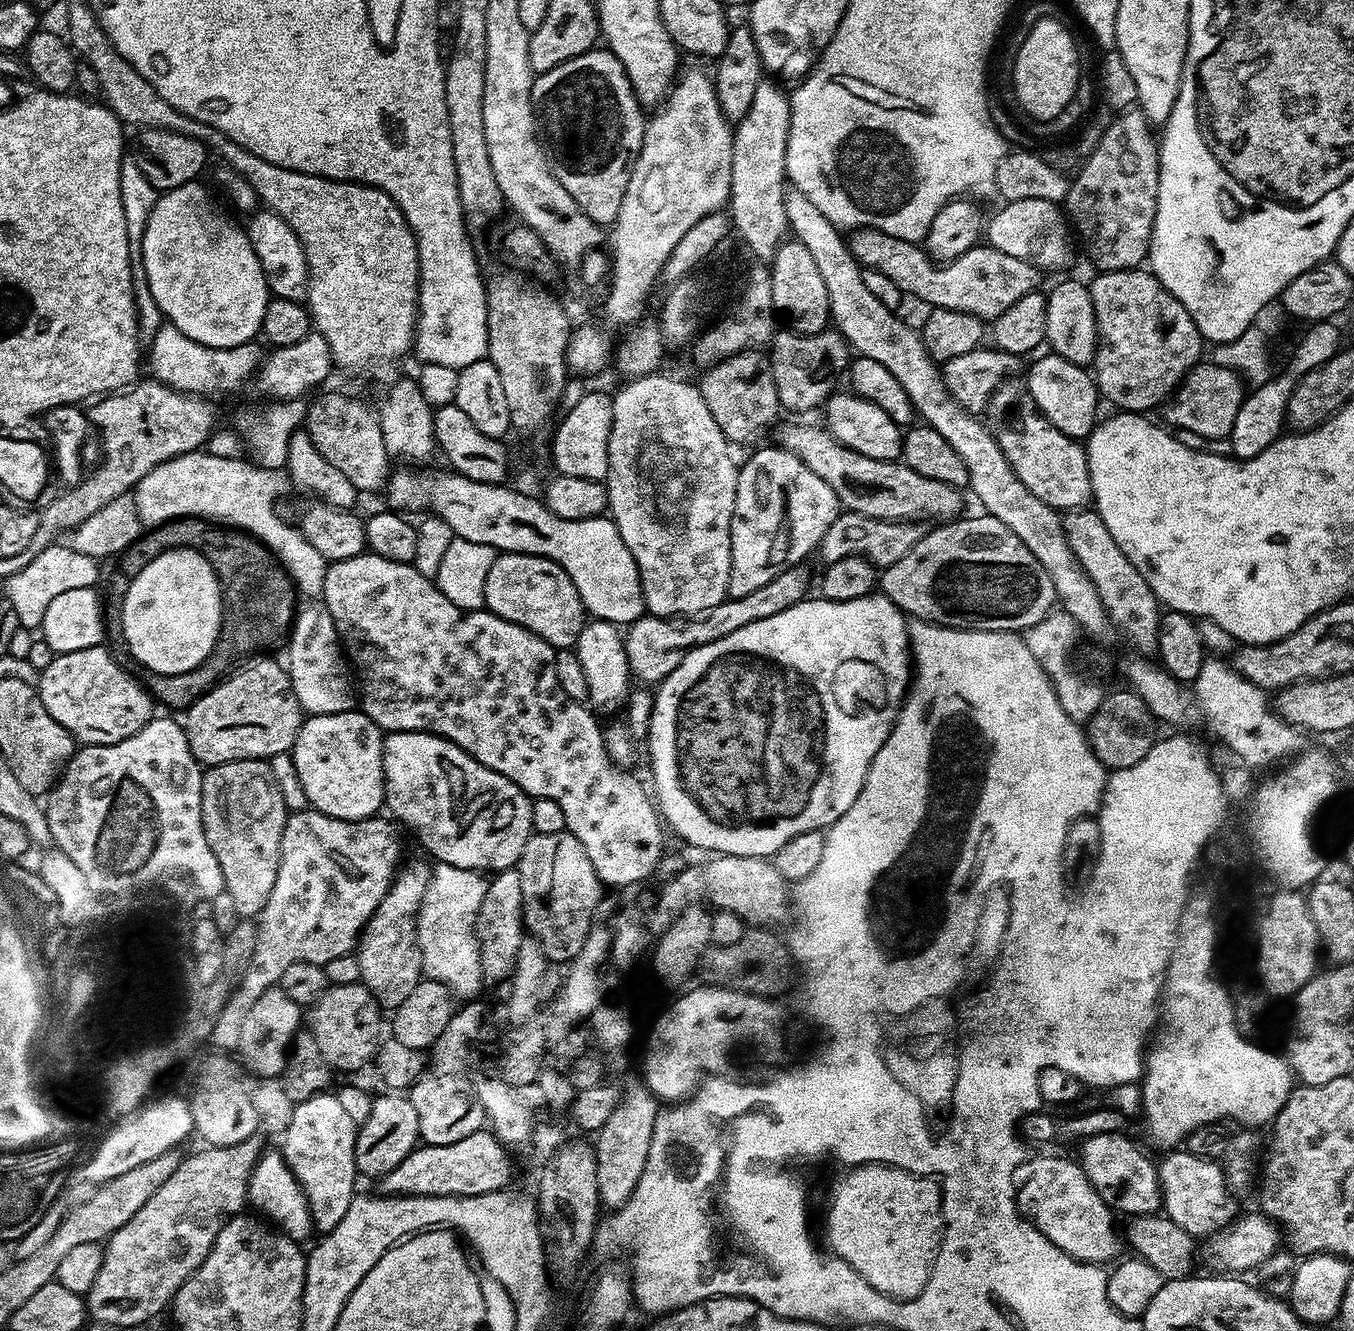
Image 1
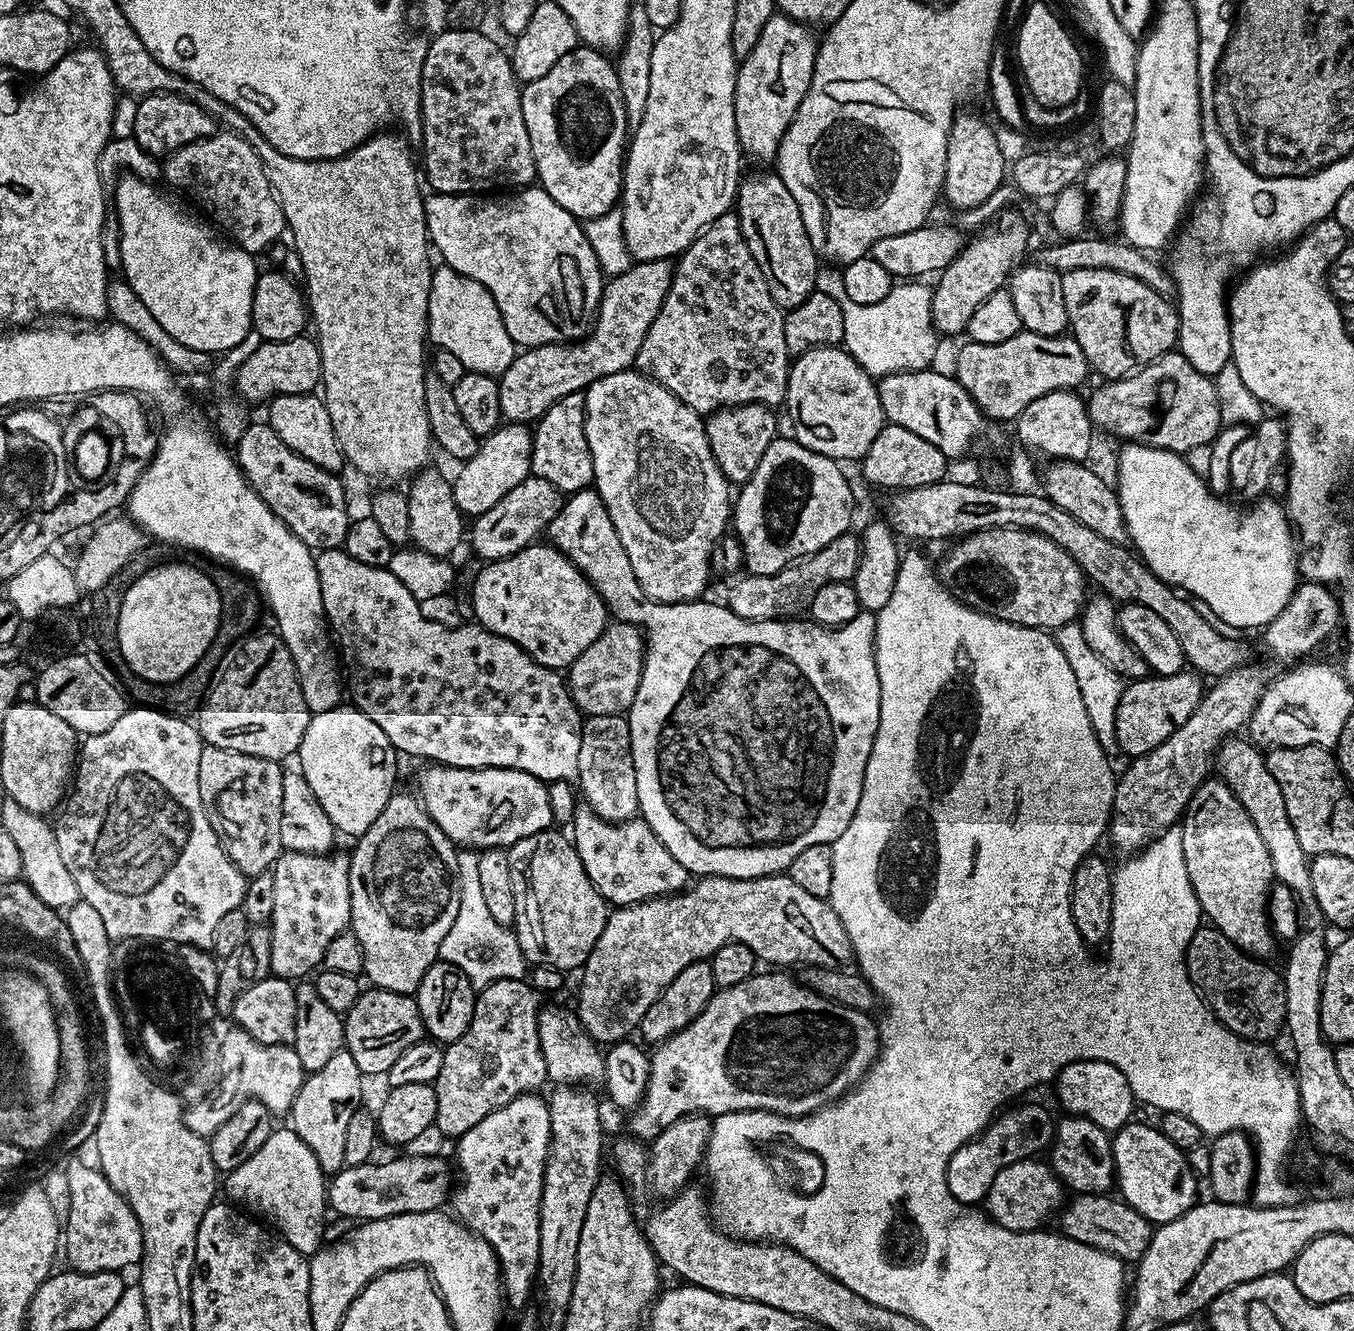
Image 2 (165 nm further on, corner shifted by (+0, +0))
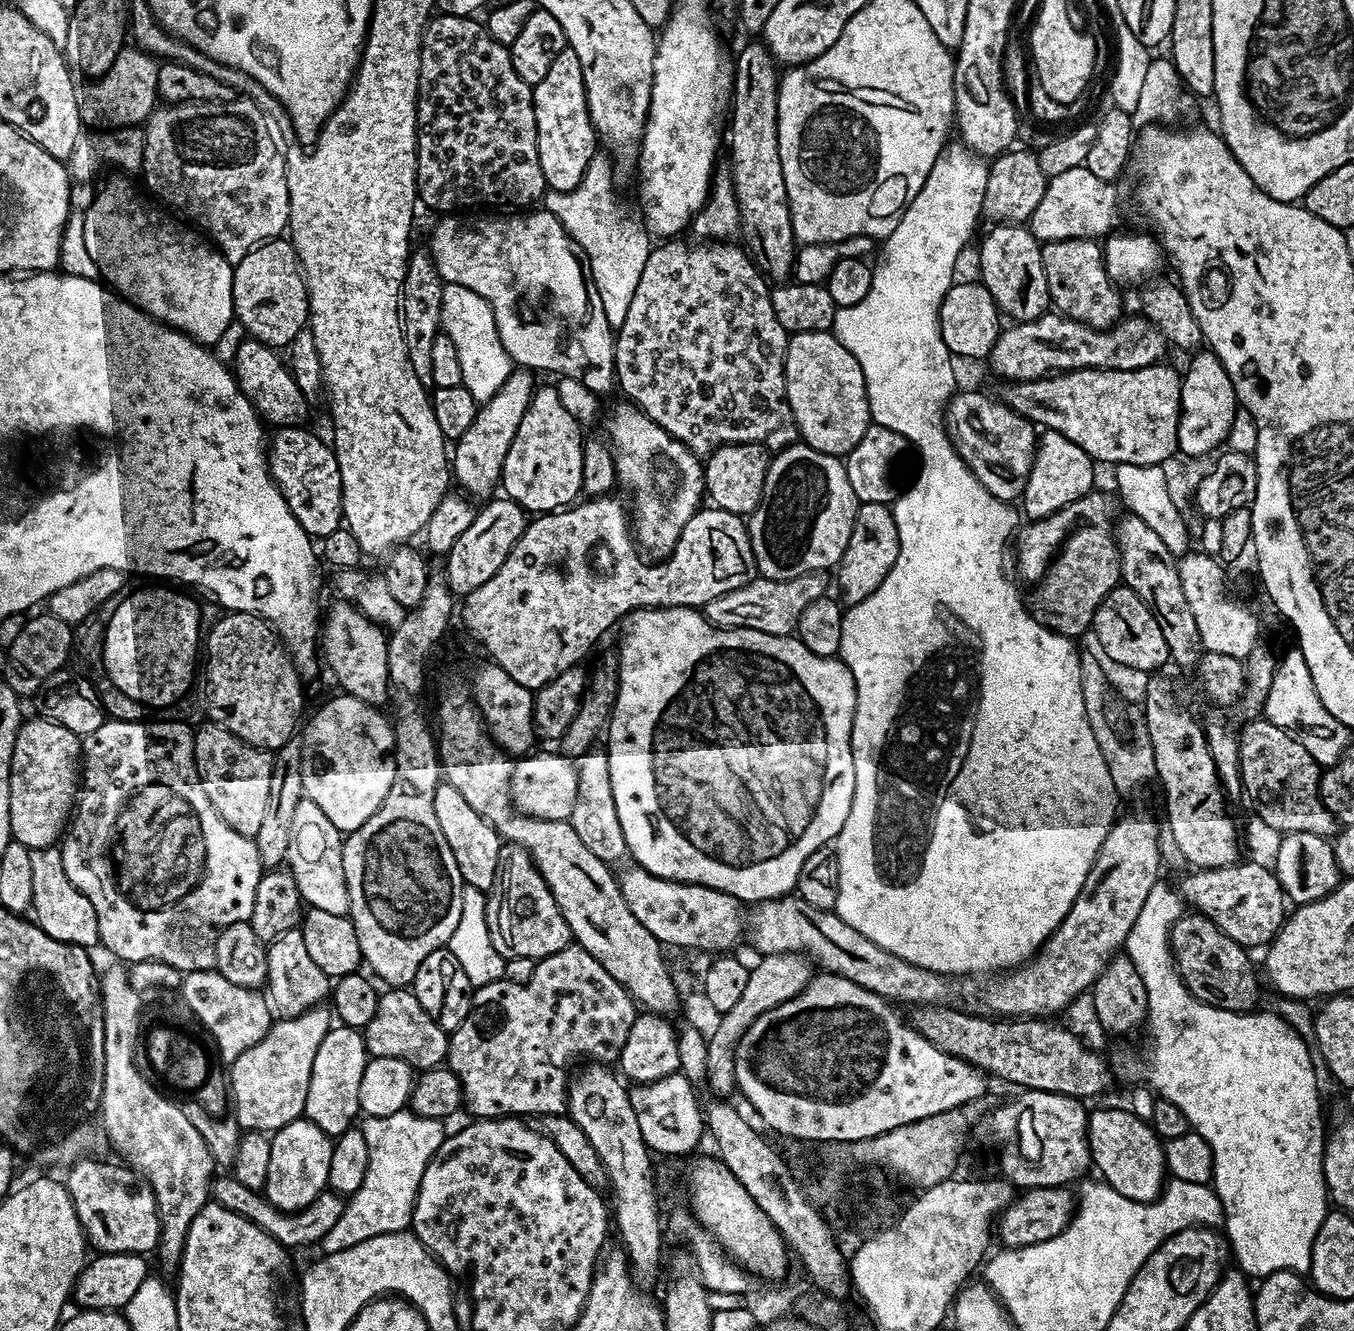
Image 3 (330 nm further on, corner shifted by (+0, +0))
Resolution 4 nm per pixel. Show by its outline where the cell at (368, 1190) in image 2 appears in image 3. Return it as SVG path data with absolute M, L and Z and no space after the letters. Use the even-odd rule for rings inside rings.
M220 1174L213 1179L210 1196L215 1203L226 1206L226 1210L234 1210L234 1214L242 1214L242 1218L266 1230L266 1234L274 1237L286 1250L304 1248L307 1244L319 1245L321 1238L334 1227L334 1222L338 1222L338 1218L344 1213L346 1203L345 1197L339 1192L325 1190L316 1195L314 1202L297 1212L283 1212L281 1208L271 1204L267 1196L250 1190L250 1186L242 1186L242 1182L238 1182L231 1174Z

